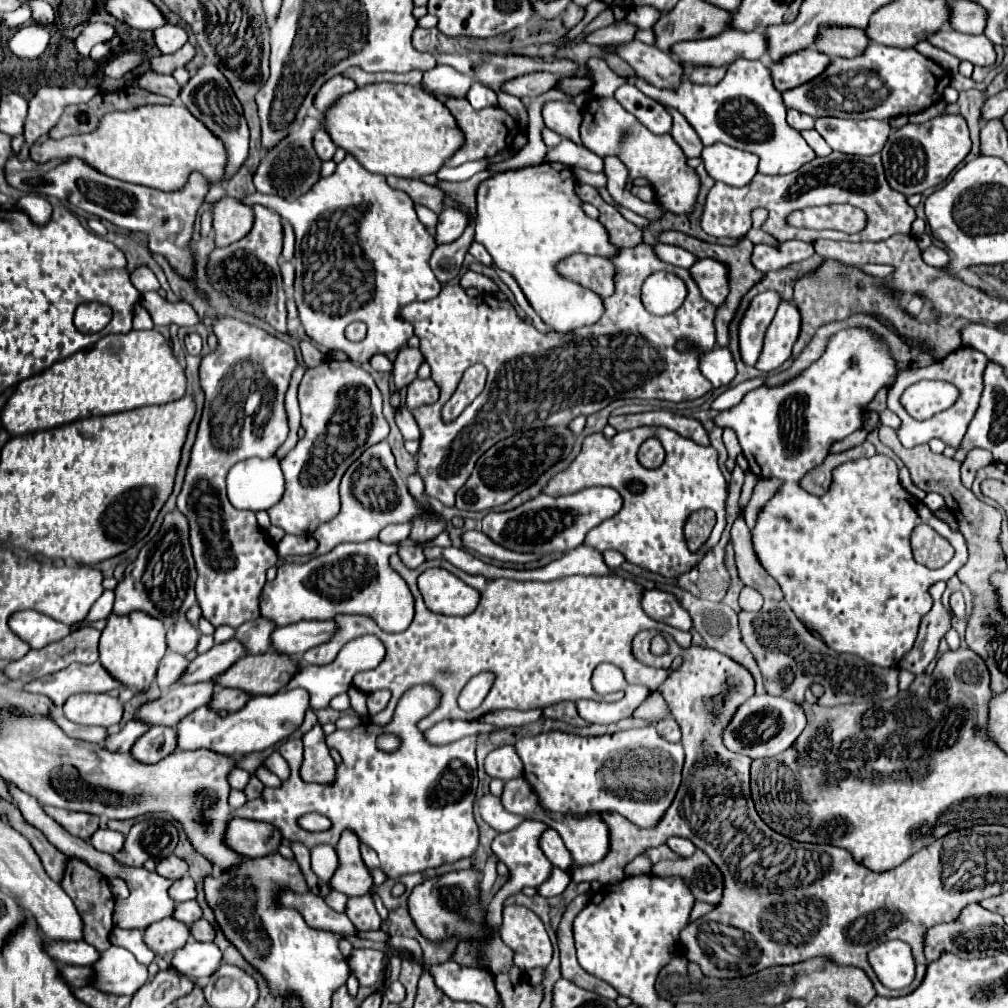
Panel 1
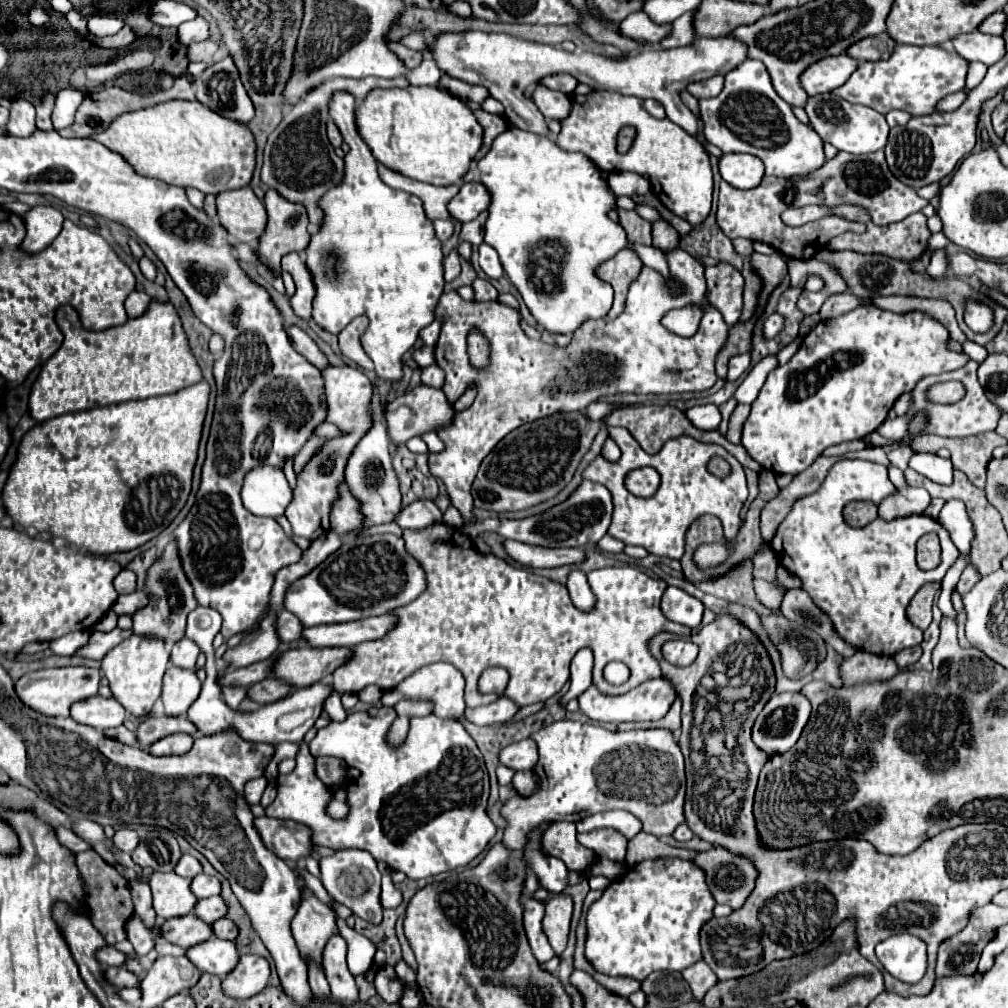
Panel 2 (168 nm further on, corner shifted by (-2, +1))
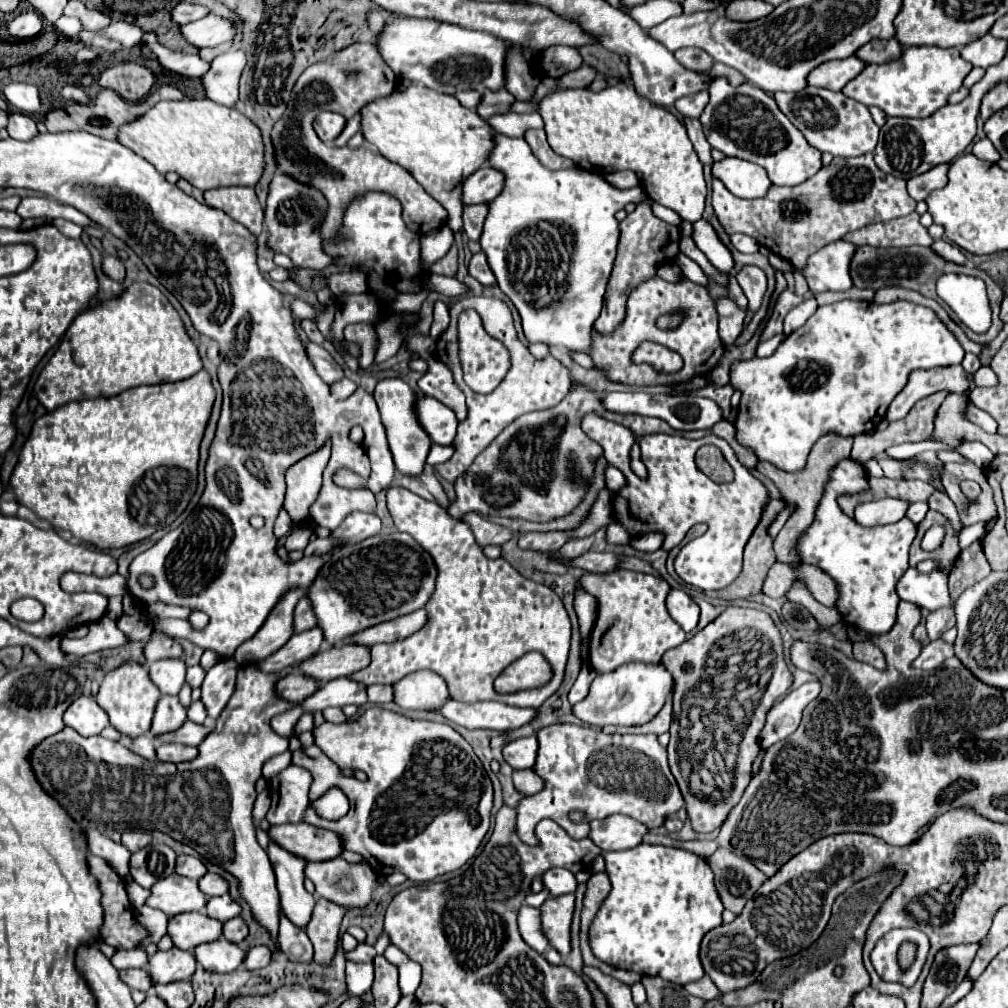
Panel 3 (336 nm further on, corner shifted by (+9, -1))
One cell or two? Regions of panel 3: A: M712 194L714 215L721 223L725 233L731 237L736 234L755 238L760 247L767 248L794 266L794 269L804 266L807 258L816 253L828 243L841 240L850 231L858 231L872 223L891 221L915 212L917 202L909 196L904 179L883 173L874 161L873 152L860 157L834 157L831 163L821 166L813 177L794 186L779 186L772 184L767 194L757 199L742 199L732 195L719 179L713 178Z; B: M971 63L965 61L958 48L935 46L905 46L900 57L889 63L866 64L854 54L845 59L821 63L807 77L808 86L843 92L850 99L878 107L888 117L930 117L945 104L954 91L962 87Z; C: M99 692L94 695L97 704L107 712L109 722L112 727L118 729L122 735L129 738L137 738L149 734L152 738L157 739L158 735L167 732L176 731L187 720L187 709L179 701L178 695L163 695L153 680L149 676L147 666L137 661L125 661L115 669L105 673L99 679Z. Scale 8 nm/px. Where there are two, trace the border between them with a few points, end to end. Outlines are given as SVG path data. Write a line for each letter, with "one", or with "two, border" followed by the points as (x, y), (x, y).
A: one
B: two, border (866, 64), (853, 78), (841, 91)
C: two, border (161, 693), (155, 703), (151, 716), (149, 733)

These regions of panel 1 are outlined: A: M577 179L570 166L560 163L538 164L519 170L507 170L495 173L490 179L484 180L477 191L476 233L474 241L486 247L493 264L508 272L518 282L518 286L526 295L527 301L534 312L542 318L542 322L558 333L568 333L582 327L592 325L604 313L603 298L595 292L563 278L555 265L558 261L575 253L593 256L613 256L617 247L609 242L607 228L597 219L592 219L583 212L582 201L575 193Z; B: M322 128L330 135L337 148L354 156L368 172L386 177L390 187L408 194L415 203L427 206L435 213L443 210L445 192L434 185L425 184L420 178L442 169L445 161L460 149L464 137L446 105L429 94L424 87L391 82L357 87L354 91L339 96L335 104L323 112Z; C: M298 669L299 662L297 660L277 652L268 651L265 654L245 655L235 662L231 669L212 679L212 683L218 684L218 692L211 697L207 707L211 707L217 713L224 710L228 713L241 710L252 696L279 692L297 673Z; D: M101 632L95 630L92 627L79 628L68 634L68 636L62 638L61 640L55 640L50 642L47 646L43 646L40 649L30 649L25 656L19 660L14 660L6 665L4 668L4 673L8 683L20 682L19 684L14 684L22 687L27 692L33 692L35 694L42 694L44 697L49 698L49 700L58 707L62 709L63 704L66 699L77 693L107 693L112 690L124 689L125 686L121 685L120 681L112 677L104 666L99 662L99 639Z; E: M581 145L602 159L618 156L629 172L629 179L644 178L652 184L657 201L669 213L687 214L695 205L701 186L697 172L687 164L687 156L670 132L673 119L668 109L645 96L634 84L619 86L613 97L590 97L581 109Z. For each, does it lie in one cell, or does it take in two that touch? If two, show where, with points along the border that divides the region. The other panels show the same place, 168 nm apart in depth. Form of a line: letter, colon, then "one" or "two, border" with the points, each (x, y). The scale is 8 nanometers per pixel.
A: one
B: two, border (386, 177), (392, 174), (405, 178), (419, 179)
C: two, border (218, 687), (241, 689), (250, 697)
D: two, border (98, 661), (92, 663), (73, 662), (21, 686)
E: two, border (613, 96), (625, 109), (654, 133), (669, 133)

